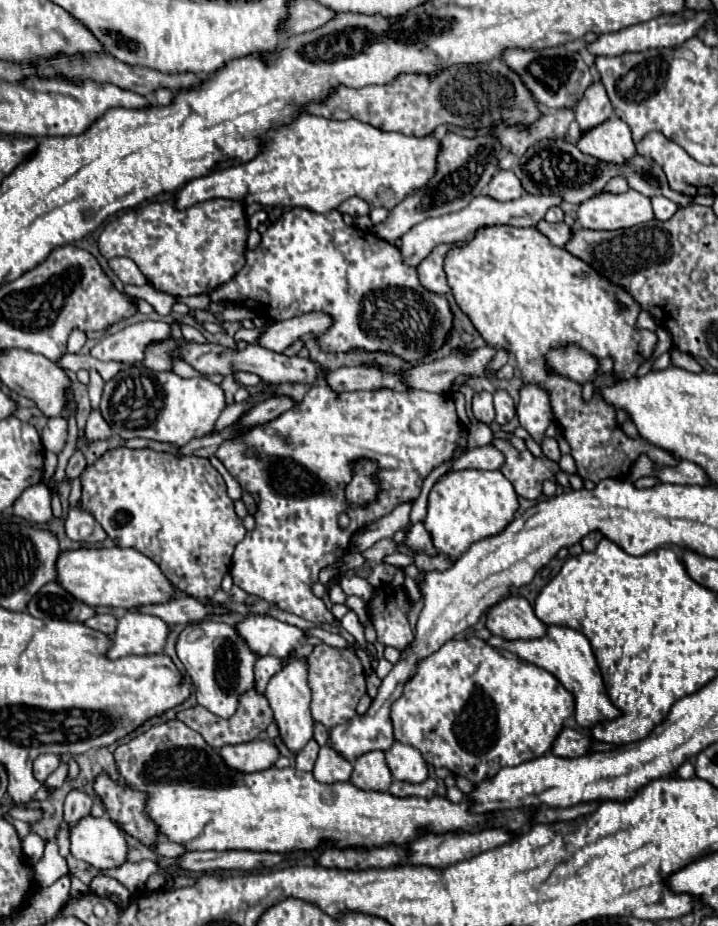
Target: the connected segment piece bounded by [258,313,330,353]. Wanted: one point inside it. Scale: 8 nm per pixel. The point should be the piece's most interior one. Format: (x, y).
(278, 336)

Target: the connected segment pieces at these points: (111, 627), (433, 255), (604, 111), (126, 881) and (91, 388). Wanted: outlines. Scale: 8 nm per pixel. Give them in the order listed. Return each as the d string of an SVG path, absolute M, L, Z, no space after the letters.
M94 615L86 621L86 625L96 629L96 631L102 631L106 635L112 635L118 627L118 619L114 615Z
M456 241L456 243L442 243L438 247L434 247L430 251L430 255L418 265L418 277L420 283L434 291L434 293L450 293L450 285L446 281L446 273L444 273L444 259L448 255L448 251L452 251L454 247L462 247L464 241Z
M602 83L590 85L590 89L586 89L582 101L576 105L576 123L578 123L580 133L586 133L586 131L602 125L612 115L614 115L614 111L606 97L606 91L602 89Z
M140 861L140 863L126 863L126 865L120 865L118 869L108 869L102 873L118 879L124 887L128 887L132 895L142 895L146 891L148 875L154 873L156 869L158 869L156 861Z
M96 369L89 370L89 377L90 381L88 385L88 392L89 392L91 407L92 409L98 409L105 382Z

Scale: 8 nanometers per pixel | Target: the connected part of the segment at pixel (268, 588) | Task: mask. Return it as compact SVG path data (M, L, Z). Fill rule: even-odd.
M328 385L312 387L300 405L294 405L266 425L250 429L240 439L224 441L216 451L216 457L242 485L242 489L256 493L260 499L258 513L254 515L256 527L246 533L246 537L234 549L230 569L234 585L244 589L248 595L256 595L278 609L300 615L312 623L336 623L324 601L312 593L312 585L318 581L320 571L338 563L346 555L352 535L358 529L392 513L398 505L418 499L424 479L438 465L450 461L456 449L468 451L468 431L462 427L450 395L414 389L404 393L394 393L390 389L336 393ZM362 459L378 465L376 477L380 491L372 503L352 507L352 503L346 499L346 483L350 483L354 477L354 463ZM340 513L348 513L350 517L346 531L336 527Z

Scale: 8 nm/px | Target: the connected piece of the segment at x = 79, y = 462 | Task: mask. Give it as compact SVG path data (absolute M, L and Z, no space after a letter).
M76 451L76 453L70 457L70 461L68 461L68 467L66 467L66 481L76 479L76 477L82 473L84 467L86 467L86 459L84 459L84 455L82 455L80 451Z

